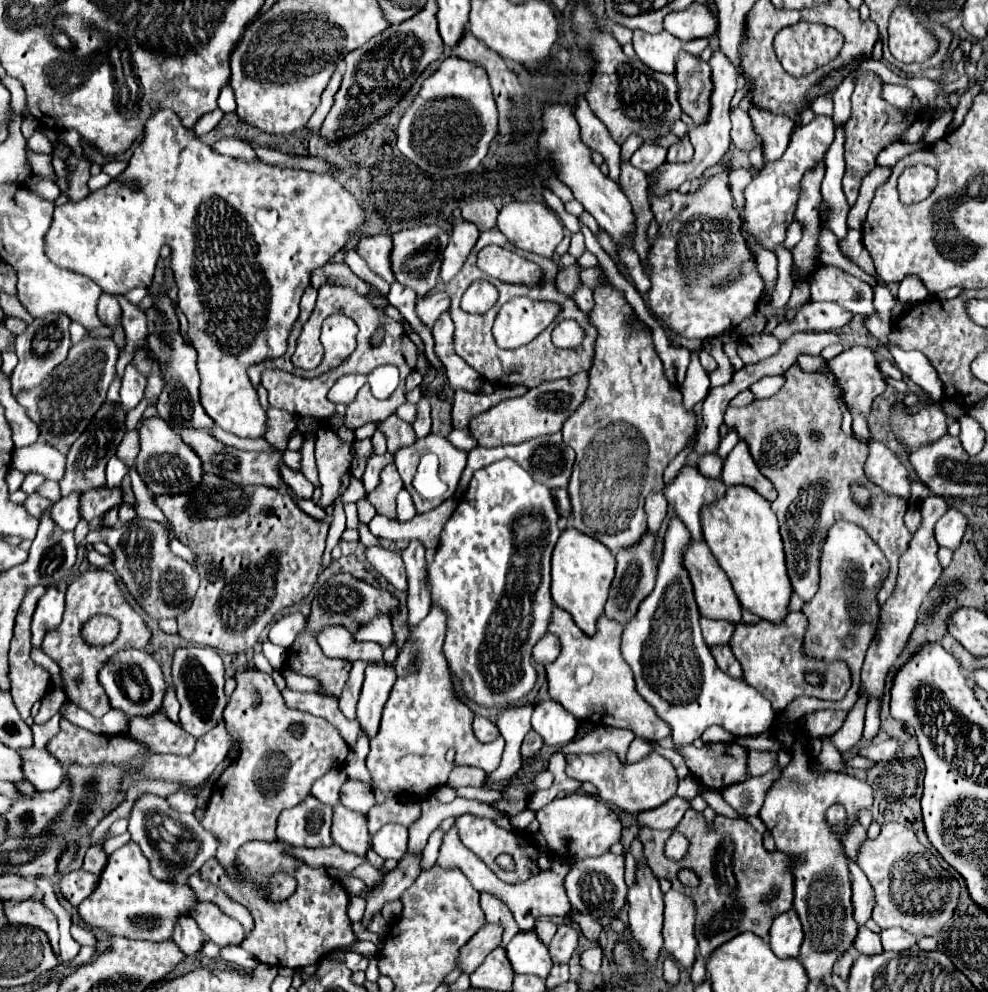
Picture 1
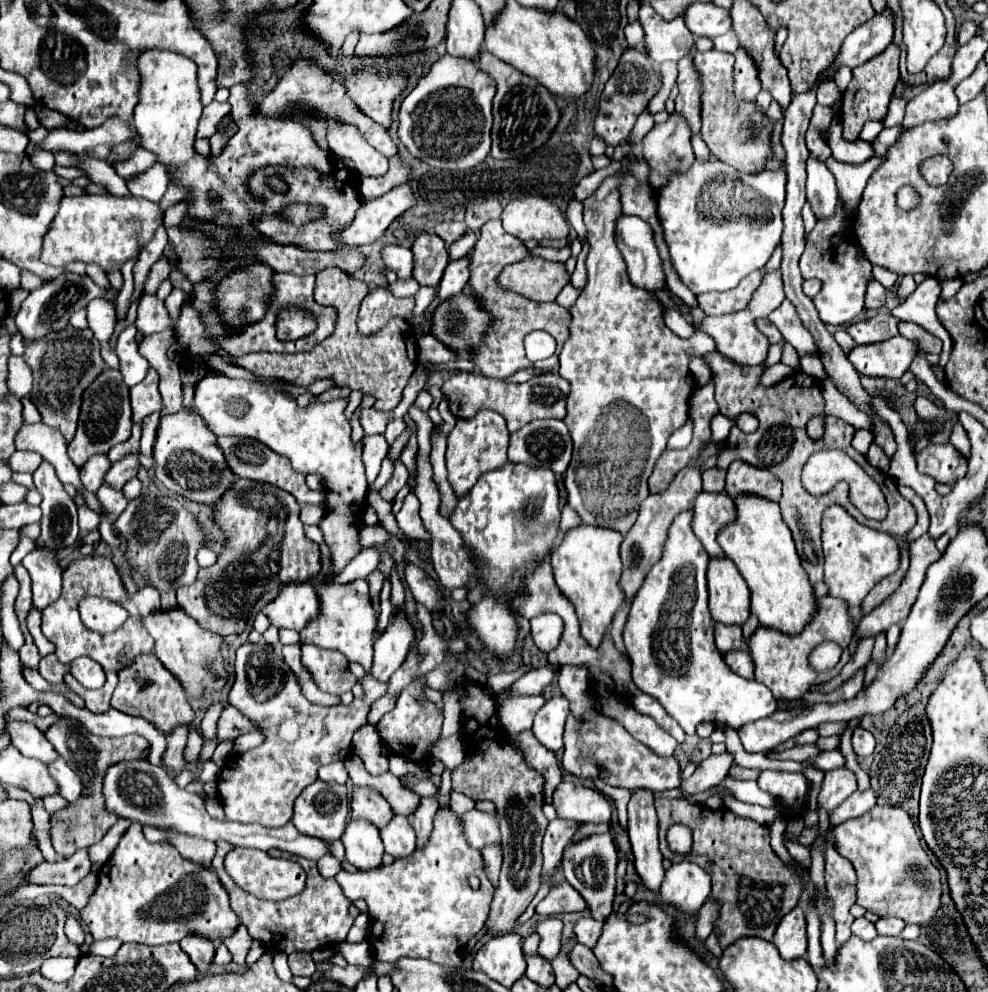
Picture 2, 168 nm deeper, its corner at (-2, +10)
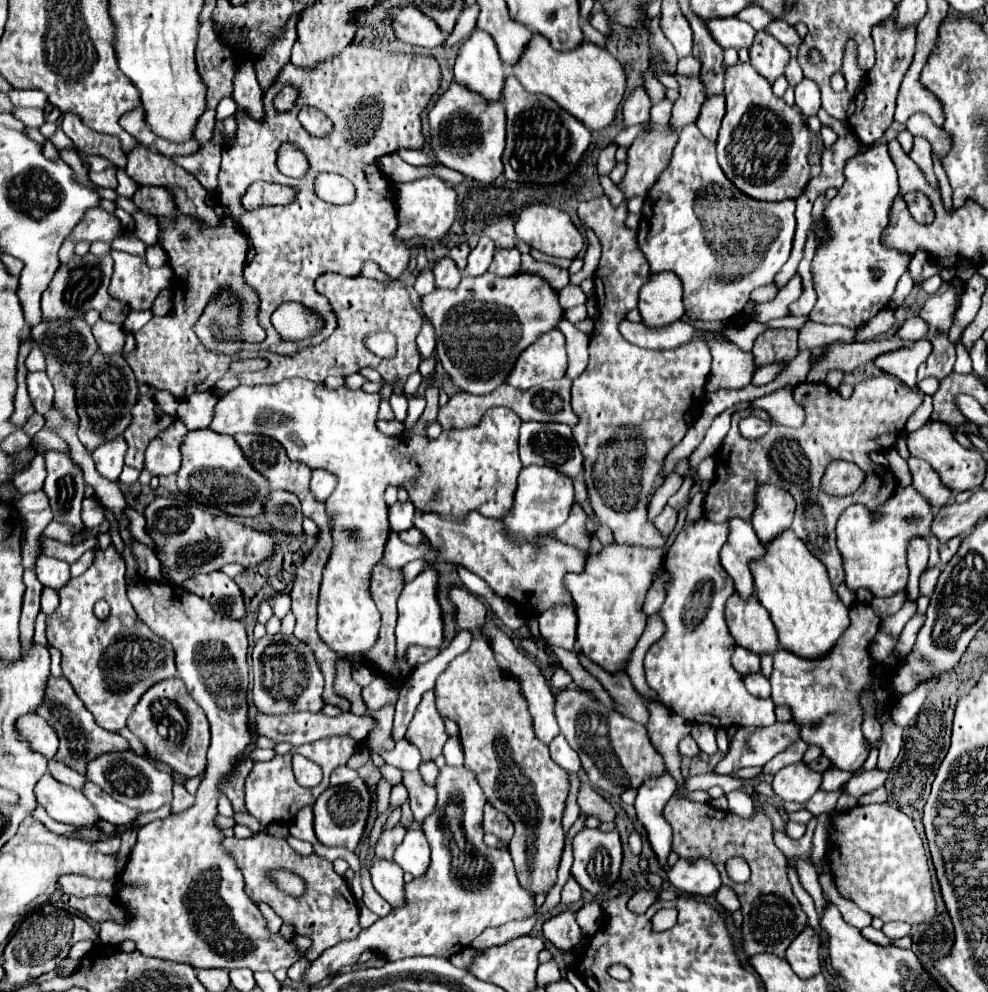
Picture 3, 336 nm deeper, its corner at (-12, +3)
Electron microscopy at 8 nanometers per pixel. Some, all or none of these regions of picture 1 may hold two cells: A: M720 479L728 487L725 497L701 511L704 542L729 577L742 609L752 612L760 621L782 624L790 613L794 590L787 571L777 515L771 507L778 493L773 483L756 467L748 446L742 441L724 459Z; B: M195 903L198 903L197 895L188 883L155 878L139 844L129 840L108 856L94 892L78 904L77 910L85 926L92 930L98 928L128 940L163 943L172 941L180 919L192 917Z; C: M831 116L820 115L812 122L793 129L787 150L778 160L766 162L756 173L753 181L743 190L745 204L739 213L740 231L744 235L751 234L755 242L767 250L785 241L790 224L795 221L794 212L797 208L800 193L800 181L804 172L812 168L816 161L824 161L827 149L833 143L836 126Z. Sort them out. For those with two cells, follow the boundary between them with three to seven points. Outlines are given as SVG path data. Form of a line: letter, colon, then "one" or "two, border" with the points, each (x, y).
A: two, border (728, 487), (748, 486), (770, 503)
B: one
C: one

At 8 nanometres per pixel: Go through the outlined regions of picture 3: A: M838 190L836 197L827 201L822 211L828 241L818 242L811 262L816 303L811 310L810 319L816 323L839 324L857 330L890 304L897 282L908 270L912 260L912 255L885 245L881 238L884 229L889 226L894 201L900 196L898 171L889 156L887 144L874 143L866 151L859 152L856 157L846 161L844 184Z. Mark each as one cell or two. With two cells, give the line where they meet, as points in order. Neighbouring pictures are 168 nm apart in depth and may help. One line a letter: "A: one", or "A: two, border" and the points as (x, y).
A: one

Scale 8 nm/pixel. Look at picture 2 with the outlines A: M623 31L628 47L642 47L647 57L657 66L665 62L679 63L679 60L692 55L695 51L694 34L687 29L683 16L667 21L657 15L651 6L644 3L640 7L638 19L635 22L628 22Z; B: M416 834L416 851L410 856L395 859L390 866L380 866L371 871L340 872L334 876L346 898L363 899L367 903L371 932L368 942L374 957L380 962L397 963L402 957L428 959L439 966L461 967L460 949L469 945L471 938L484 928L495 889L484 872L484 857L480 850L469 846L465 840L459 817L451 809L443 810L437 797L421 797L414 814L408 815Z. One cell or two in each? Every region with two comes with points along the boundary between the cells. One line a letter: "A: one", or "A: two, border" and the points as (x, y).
A: two, border (638, 18), (640, 26), (644, 31), (642, 47)
B: two, border (439, 808), (434, 815), (433, 827), (428, 840), (423, 846), (416, 849)

